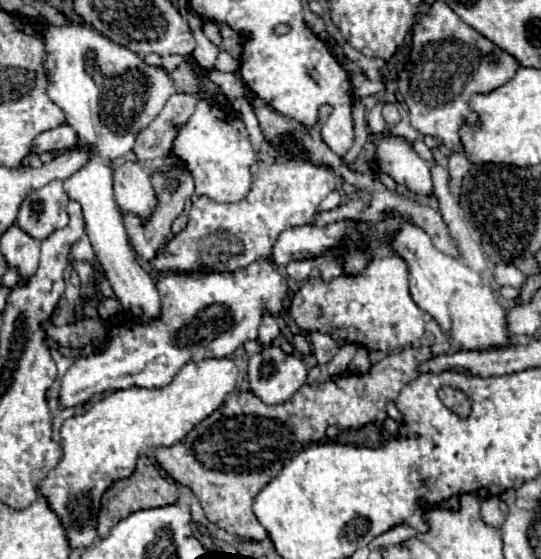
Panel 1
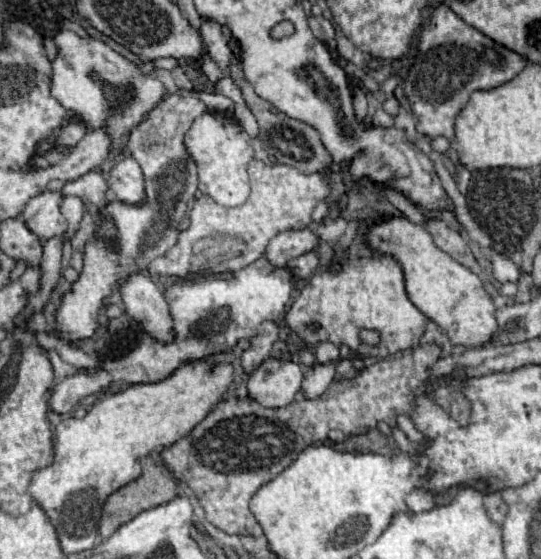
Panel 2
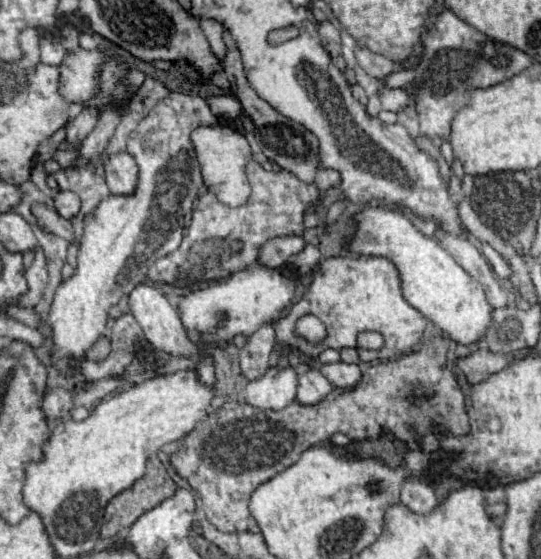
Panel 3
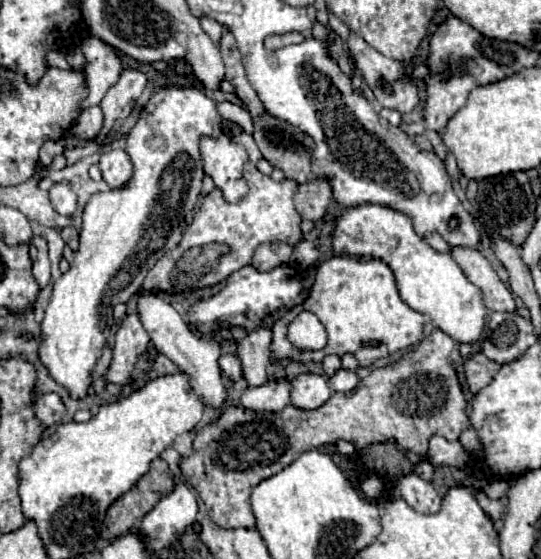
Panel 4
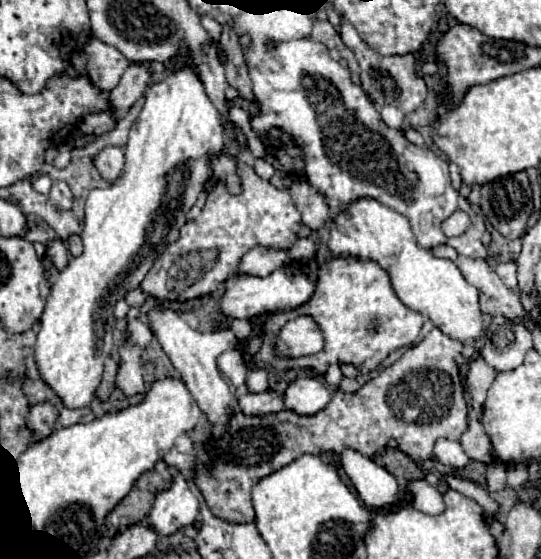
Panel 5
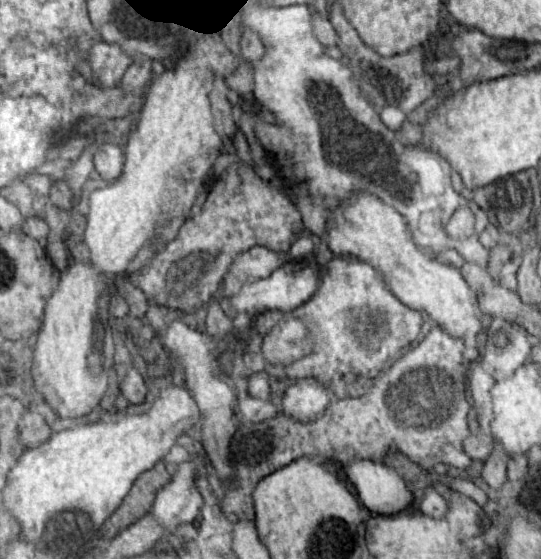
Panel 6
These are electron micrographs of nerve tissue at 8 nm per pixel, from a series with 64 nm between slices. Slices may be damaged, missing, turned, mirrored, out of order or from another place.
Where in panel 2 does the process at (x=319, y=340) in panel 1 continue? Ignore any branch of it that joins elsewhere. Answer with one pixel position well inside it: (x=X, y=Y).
(x=326, y=352)

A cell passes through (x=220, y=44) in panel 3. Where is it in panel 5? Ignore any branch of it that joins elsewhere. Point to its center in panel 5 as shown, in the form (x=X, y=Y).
(x=210, y=25)

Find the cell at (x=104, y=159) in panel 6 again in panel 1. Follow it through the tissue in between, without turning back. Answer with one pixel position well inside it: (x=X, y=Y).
(x=134, y=192)

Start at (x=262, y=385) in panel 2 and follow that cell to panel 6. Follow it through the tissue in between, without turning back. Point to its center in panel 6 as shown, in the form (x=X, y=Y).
(x=249, y=410)

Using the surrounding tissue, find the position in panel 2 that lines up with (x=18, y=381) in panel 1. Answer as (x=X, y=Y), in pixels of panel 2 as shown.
(x=18, y=381)

